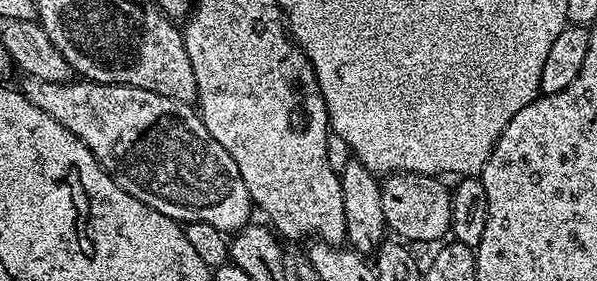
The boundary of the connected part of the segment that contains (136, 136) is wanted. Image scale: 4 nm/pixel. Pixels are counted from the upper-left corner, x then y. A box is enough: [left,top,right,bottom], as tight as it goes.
[20,76,252,234]

